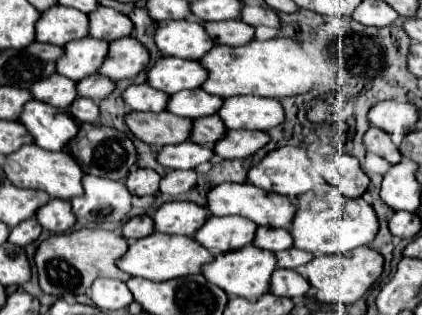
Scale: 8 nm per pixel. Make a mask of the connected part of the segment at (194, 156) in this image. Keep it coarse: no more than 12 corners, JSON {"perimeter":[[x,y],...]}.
{"perimeter":[[184,141],[158,151],[168,169],[196,169],[214,155],[210,147]]}

